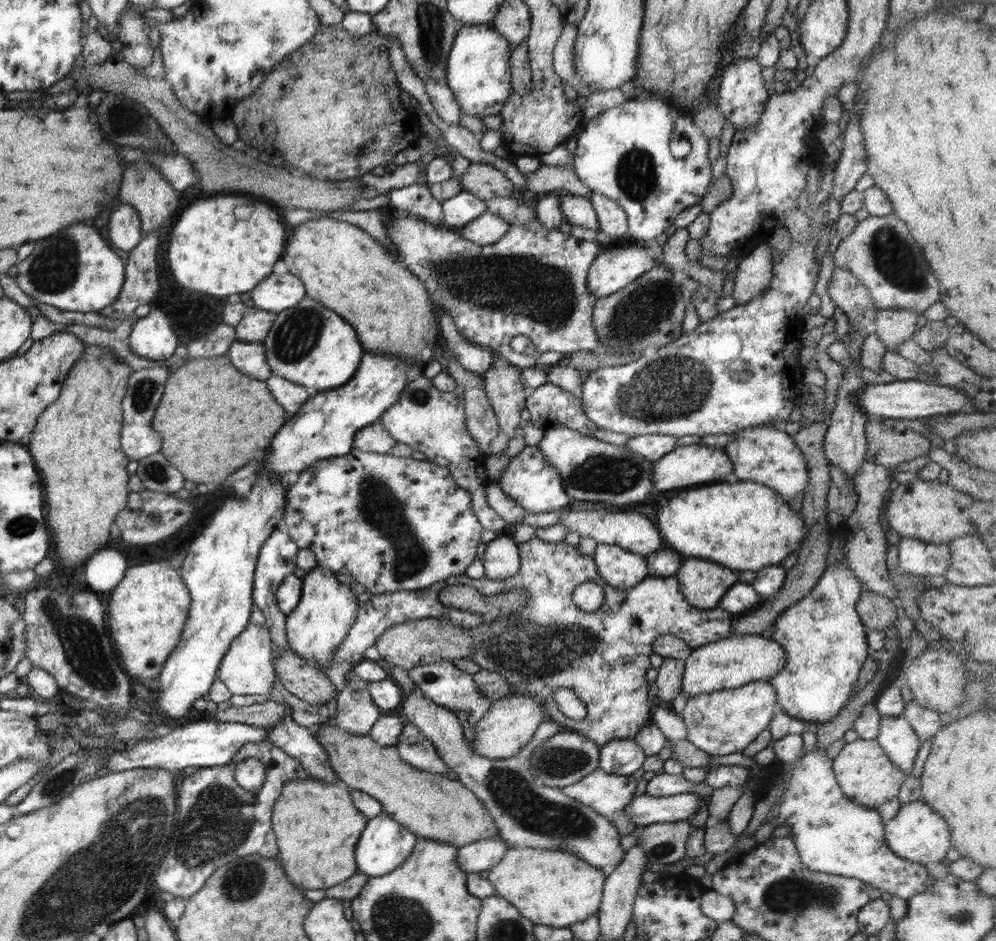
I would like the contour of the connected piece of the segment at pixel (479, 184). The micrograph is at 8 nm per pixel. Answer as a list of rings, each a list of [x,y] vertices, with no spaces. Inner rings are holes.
[[[471,162],[457,179],[465,191],[485,201],[500,198],[506,202],[514,190],[512,181],[491,164]]]

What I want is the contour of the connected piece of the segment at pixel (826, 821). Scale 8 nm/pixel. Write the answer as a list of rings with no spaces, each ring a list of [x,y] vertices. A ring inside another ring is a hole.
[[[789,733],[774,739],[769,746],[774,751],[776,763],[772,767],[773,775],[765,776],[762,785],[766,788],[756,795],[755,805],[767,790],[781,781],[784,770],[794,768],[788,776],[782,798],[768,812],[762,824],[770,821],[774,828],[780,825],[790,826],[793,830],[791,837],[805,867],[863,880],[882,892],[889,892],[903,899],[929,890],[935,879],[928,873],[927,865],[904,860],[887,847],[882,817],[877,809],[862,806],[842,792],[833,773],[833,759],[826,755],[826,749],[814,747],[810,752],[804,753],[802,735]]]

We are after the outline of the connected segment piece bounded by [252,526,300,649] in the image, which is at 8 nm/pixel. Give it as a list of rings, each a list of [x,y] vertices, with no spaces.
[[[279,526],[274,533],[268,537],[268,540],[262,545],[259,551],[257,563],[255,564],[255,573],[253,578],[253,593],[252,598],[255,607],[259,608],[264,613],[263,627],[268,630],[271,636],[271,641],[277,646],[288,646],[289,642],[285,629],[286,615],[280,611],[277,606],[275,597],[276,589],[282,584],[282,581],[296,570],[296,555],[300,547],[290,539],[290,536],[284,532],[284,529]]]

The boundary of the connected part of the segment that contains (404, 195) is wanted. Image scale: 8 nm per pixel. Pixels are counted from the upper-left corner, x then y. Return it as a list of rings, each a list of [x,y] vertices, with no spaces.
[[[414,183],[404,188],[390,189],[387,200],[388,209],[416,215],[435,225],[444,224],[442,203],[432,196],[428,184]]]

